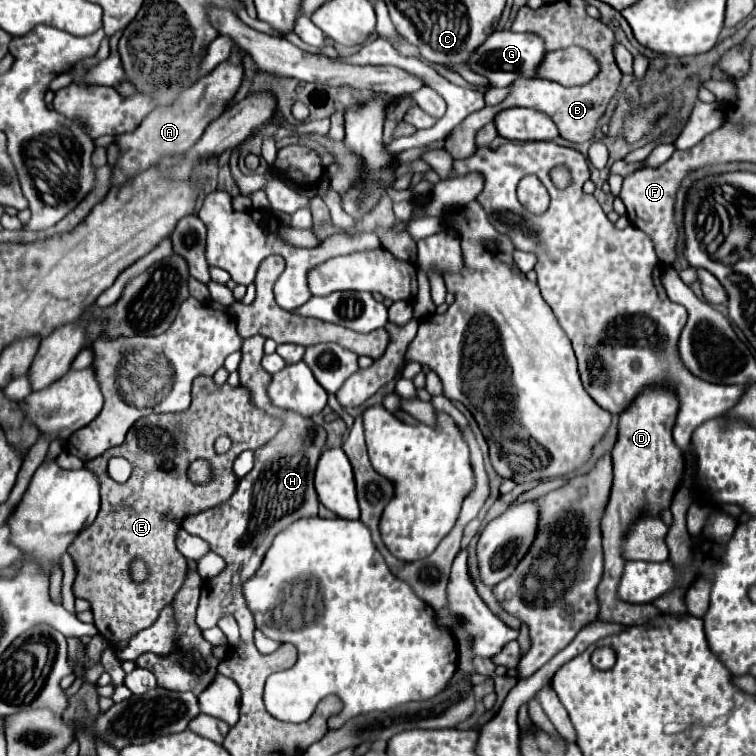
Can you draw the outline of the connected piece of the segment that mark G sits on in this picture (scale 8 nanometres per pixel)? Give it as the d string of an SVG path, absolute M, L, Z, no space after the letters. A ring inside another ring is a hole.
M497 30L487 38L487 42L483 46L477 48L477 52L471 58L471 68L477 74L485 74L485 64L487 64L485 76L489 80L489 86L503 88L503 86L509 86L511 82L515 82L517 78L537 78L537 70L545 58L545 54L547 54L547 50L545 50L541 36L529 34L529 32L517 34L511 30Z

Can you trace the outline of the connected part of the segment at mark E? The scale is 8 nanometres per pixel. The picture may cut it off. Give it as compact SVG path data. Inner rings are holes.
M199 376L193 380L191 396L193 396L191 406L185 412L143 416L129 428L127 442L123 442L121 446L109 448L105 454L85 462L85 468L91 470L101 482L101 510L97 514L97 520L85 530L81 530L81 534L77 534L75 542L69 546L69 554L77 568L73 594L77 598L85 598L91 604L95 626L99 634L109 642L109 646L125 646L125 642L129 642L133 634L137 634L143 628L149 628L157 620L159 612L173 600L173 594L181 588L181 582L185 580L185 574L187 574L185 556L175 546L175 534L183 518L229 500L233 490L237 488L237 476L231 470L233 460L245 450L263 446L281 428L281 422L277 422L275 418L269 418L269 414L265 414L263 410L255 410L255 406L249 402L249 392L241 386L231 388L223 384L221 388L217 388L213 384L213 378ZM219 436L229 436L233 442L229 452L225 454L217 454L213 448ZM111 456L123 456L131 462L133 472L125 484L117 484L115 480L109 478L107 462ZM199 458L207 460L213 472L213 480L207 484L193 484L187 478L189 464ZM133 558L147 560L149 578L143 584L135 584L129 576L129 562Z

